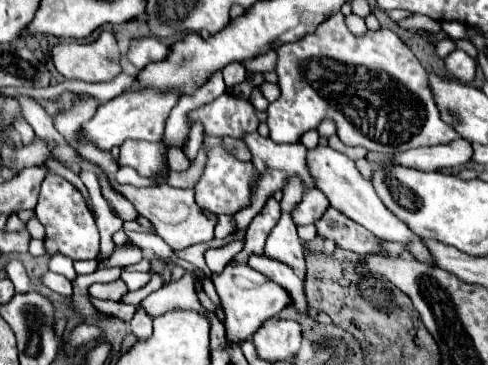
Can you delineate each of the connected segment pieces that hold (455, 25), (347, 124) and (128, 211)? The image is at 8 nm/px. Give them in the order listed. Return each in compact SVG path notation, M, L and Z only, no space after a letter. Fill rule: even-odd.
M442 22L442 30L450 36L450 38L466 38L466 30L460 22Z
M336 12L326 18L314 34L306 34L296 42L280 44L274 50L278 56L276 74L280 98L266 110L270 138L274 142L298 142L304 132L318 128L324 118L336 120L338 136L346 146L364 146L366 150L386 156L394 156L410 148L436 146L458 138L458 134L454 134L454 130L440 120L422 64L392 30L380 28L376 32L368 30L362 36L354 36L344 24L342 12Z
M100 176L100 186L102 186L102 194L104 198L108 200L110 208L122 218L122 220L136 220L140 214L136 212L134 206L130 206L130 202L126 202L126 198L122 198L122 194L114 194L114 190L110 190L110 184L108 184L108 178L106 176Z

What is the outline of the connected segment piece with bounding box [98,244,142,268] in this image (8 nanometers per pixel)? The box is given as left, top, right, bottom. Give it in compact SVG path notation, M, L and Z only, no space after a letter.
M130 244L130 248L124 248L124 246L118 246L116 254L110 256L110 260L106 264L100 264L98 268L114 268L114 266L132 266L132 264L138 264L142 260L142 250L134 244Z

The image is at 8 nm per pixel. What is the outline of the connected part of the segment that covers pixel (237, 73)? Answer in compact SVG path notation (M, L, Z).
M234 62L234 64L226 66L226 70L222 70L222 74L224 74L226 86L236 86L236 84L246 80L246 70L244 70L244 66L240 62Z

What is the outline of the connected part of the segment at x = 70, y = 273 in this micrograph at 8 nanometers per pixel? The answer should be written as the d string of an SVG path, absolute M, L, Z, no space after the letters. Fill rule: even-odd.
M54 254L54 256L50 256L48 268L50 268L50 272L62 274L62 276L66 276L68 280L74 280L74 278L76 278L76 272L74 272L74 266L72 266L72 258L68 258L68 256L64 256L64 254Z

